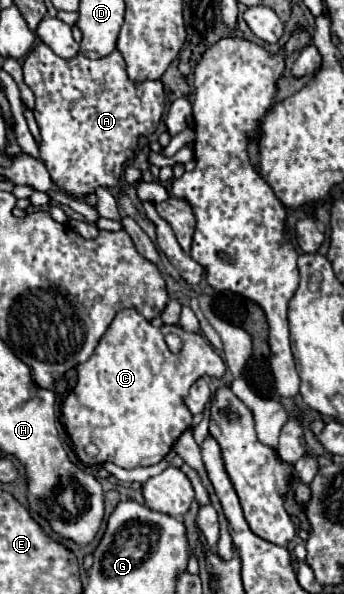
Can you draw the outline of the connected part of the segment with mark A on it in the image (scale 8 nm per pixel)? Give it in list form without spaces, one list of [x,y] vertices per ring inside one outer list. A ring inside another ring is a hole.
[[[39,42],[23,60],[23,74],[25,84],[35,94],[35,120],[39,126],[39,158],[43,160],[45,168],[53,184],[65,196],[73,200],[81,200],[83,196],[95,192],[97,186],[111,188],[119,182],[121,172],[125,170],[125,162],[135,156],[137,138],[153,134],[165,108],[165,94],[163,84],[159,80],[147,80],[145,84],[133,84],[125,72],[125,60],[121,54],[113,50],[107,58],[89,60],[83,54],[65,60],[59,58],[49,46]]]

